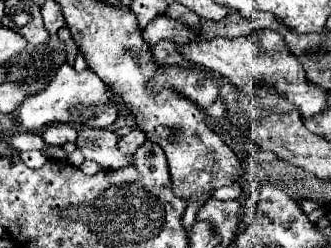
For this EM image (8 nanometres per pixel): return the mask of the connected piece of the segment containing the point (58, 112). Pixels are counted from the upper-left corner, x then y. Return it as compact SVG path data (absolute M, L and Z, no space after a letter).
M63 63L63 67L57 71L55 79L49 83L45 91L27 97L21 103L17 117L19 117L19 127L23 131L41 131L51 123L73 123L73 125L105 129L115 123L119 111L115 107L115 101L109 97L109 93L103 95L103 81L91 69L79 73L69 63Z

